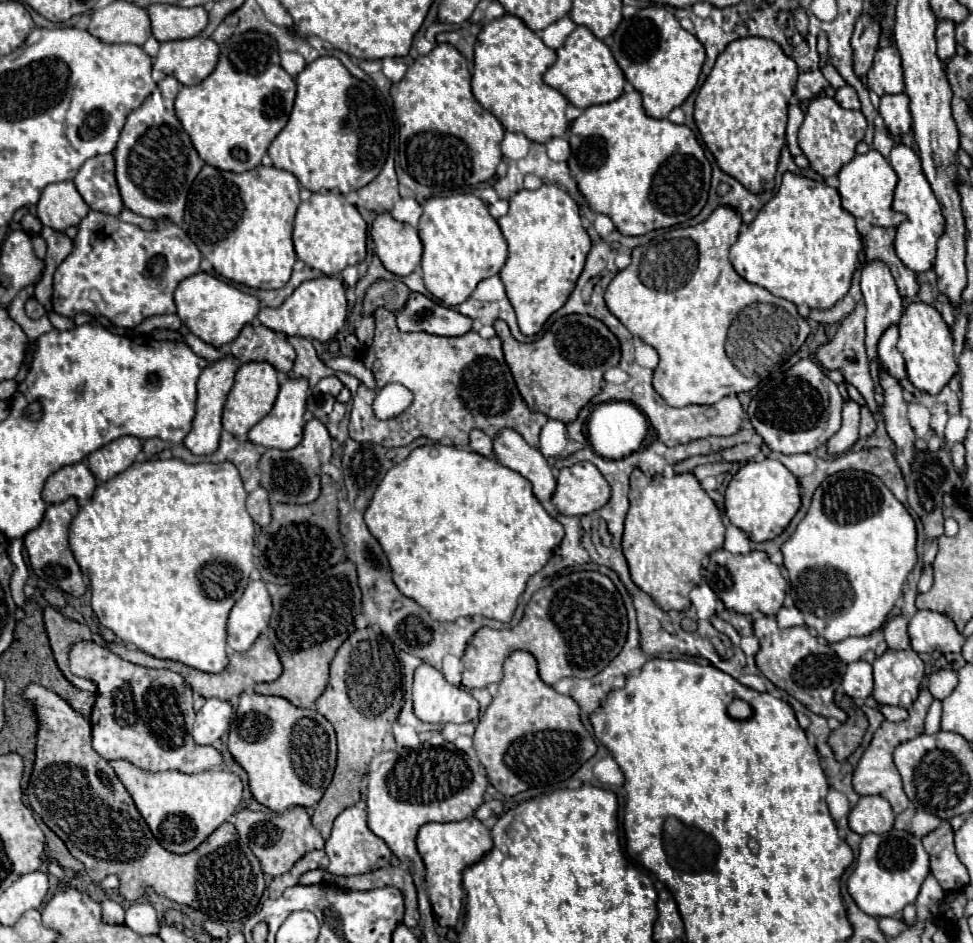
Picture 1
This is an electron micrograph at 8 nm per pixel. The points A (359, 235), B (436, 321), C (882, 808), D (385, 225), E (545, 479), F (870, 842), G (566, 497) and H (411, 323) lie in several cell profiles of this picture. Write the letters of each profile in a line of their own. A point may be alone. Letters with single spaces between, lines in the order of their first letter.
A
B H
C
D
E
F
G

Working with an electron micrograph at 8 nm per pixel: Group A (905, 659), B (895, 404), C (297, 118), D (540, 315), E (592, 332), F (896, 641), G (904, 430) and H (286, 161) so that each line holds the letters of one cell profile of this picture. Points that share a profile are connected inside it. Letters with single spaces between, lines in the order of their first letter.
A
B G
C H
D
E
F

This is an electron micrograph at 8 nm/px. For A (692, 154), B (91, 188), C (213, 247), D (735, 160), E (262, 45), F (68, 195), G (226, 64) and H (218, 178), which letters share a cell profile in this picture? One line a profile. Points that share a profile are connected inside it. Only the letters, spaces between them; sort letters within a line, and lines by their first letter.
A
B
C H
D
E G
F

